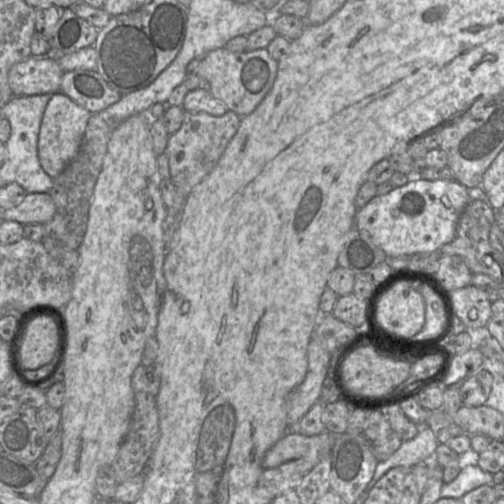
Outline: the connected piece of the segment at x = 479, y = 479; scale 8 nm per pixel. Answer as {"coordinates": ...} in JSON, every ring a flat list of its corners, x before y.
{"coordinates":[[464,463,458,476,441,488,441,498,460,499,482,485,494,486,493,474,483,471,477,464]]}

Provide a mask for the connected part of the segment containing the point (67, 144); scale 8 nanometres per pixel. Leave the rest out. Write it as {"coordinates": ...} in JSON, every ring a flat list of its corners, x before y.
{"coordinates":[[61,91,55,92,48,101,39,130,38,158,52,179,76,157,91,114]]}

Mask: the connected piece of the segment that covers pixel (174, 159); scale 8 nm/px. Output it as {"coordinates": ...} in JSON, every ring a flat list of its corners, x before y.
{"coordinates":[[184,110,182,125,177,132,169,136,164,151,168,156,172,182,183,196,188,196,215,167,229,141,237,132,241,118,231,110,222,116]]}

